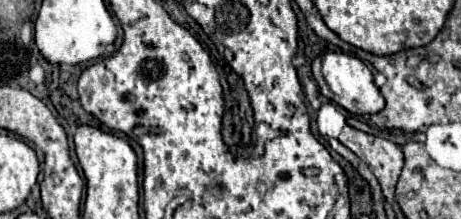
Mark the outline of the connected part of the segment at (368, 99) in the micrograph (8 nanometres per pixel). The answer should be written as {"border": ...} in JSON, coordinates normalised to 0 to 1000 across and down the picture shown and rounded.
{"border":[[[707,242],[698,260],[690,260],[677,288],[677,342],[698,416],[698,434],[707,434],[716,461],[733,470],[738,489],[746,489],[759,516],[820,516],[833,498],[833,443],[824,425],[824,406],[811,388],[811,352],[807,324],[777,269],[764,251],[746,251],[746,242]]]}

